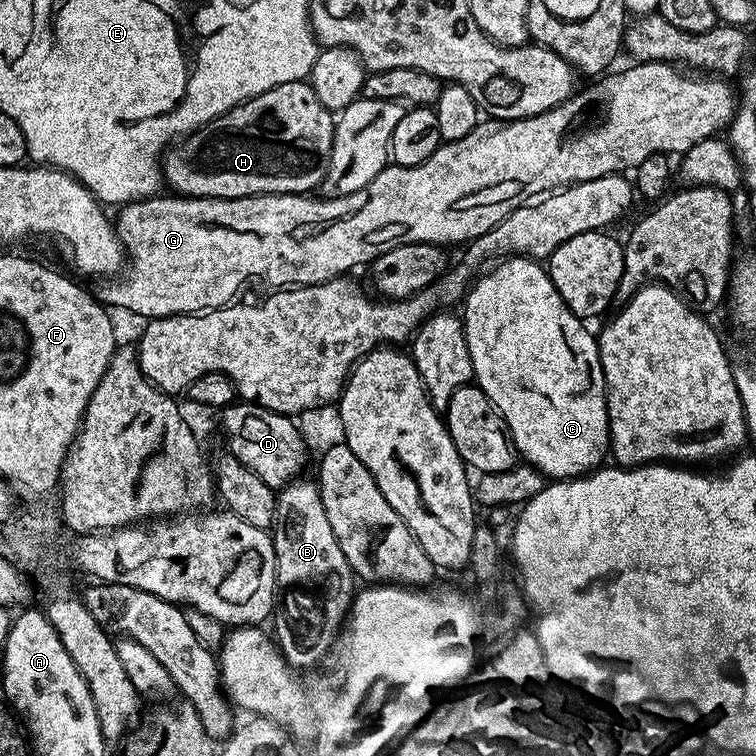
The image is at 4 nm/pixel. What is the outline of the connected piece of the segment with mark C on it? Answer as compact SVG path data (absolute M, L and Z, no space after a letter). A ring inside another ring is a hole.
M515 254L501 260L493 272L469 287L462 301L475 383L504 415L516 451L527 463L556 480L583 476L605 463L610 448L608 401L597 337L591 336L589 325L562 302L543 263Z

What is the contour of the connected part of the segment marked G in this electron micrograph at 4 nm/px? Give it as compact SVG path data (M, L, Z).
M662 61L636 62L632 66L633 68L624 68L621 72L612 70L601 75L595 82L589 83L592 84L589 88L581 87L566 102L562 102L537 116L522 118L521 120L485 119L483 122L478 123L476 128L470 130L464 138L441 143L440 148L434 150L434 154L430 154L430 158L426 158L426 162L422 162L418 166L392 164L384 168L382 174L378 174L378 178L374 178L374 182L370 182L370 186L366 186L362 190L354 190L352 194L346 194L345 196L329 196L319 198L320 200L311 200L313 197L308 194L293 194L290 196L273 194L270 196L234 196L231 200L214 200L198 196L182 196L179 194L167 194L168 196L164 196L165 194L157 194L149 196L147 200L133 200L131 204L123 205L117 211L120 213L114 216L116 237L119 238L120 245L124 248L126 267L119 278L112 278L101 283L104 285L101 286L100 292L98 291L99 299L113 309L115 309L114 307L125 308L128 312L137 312L138 315L144 316L143 318L186 316L198 312L207 312L209 308L222 308L226 304L233 303L235 296L232 295L251 276L261 276L262 279L276 284L272 286L321 284L324 280L331 280L337 276L351 273L351 268L356 268L359 264L371 265L377 256L381 256L383 252L389 252L399 244L426 242L427 244L439 244L441 246L460 243L463 245L465 242L471 242L482 234L486 234L494 226L498 226L498 222L505 220L512 211L520 207L521 204L531 201L537 194L548 194L569 184L581 184L594 178L627 173L627 168L628 171L634 170L646 158L650 158L659 152L685 154L696 143L702 143L717 134L723 133L731 124L732 117L738 107L738 100L734 95L734 88L732 92L731 86L728 85L731 83L727 79L704 78L708 80L699 80L696 76L687 76L689 73L681 70L675 63L664 63Z

